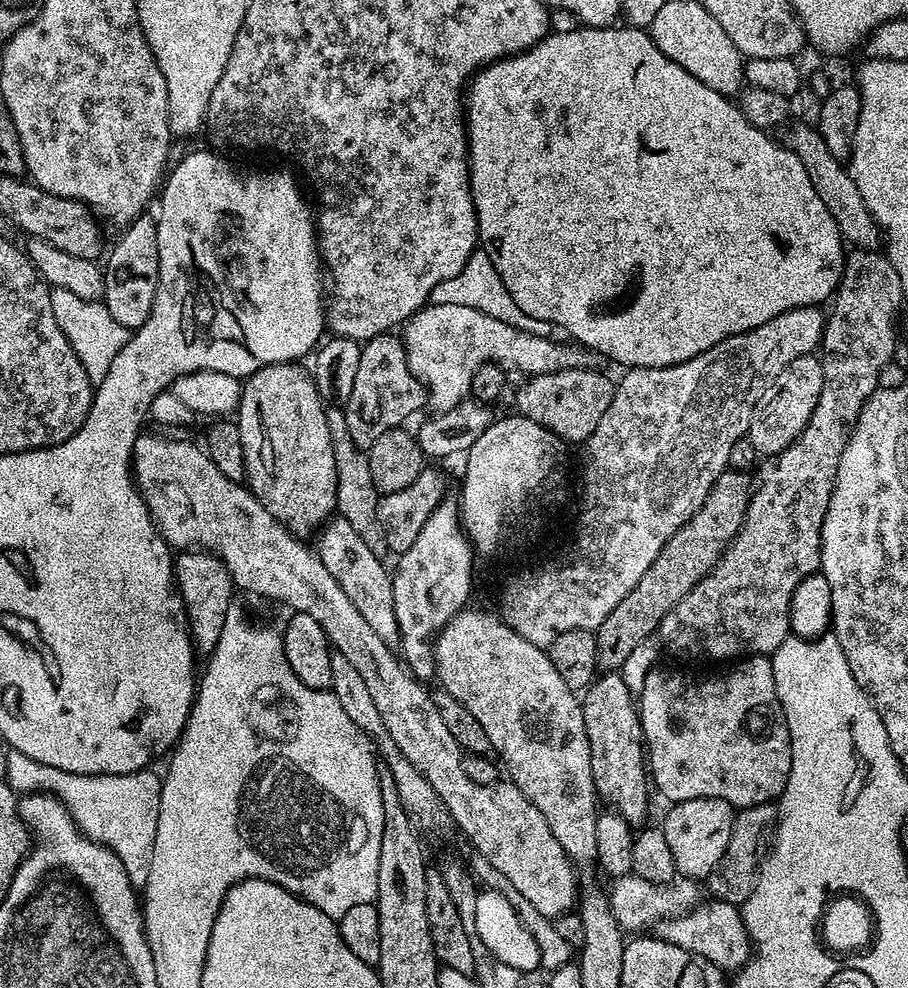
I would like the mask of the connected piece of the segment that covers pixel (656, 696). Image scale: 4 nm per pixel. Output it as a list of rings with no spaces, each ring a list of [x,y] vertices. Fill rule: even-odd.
[[[750,656],[741,659],[733,672],[725,676],[716,676],[713,680],[695,680],[692,676],[683,676],[680,672],[667,672],[664,668],[656,668],[644,676],[644,685],[638,688],[638,707],[640,721],[644,731],[646,745],[646,764],[650,769],[650,780],[668,802],[689,800],[690,798],[718,798],[731,804],[733,809],[749,808],[759,804],[770,804],[779,801],[784,792],[786,782],[790,778],[790,734],[786,726],[786,718],[782,714],[782,706],[778,702],[778,690],[774,686],[774,670],[772,661],[767,656]]]

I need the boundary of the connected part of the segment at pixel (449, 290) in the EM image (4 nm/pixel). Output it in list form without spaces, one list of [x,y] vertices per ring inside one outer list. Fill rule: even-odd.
[[[482,250],[472,252],[466,266],[462,266],[462,271],[454,274],[454,278],[446,278],[446,282],[438,282],[438,286],[434,286],[431,303],[438,306],[471,306],[474,310],[482,310],[482,314],[490,314],[490,318],[506,322],[517,333],[529,332],[548,338],[554,332],[553,324],[542,322],[542,318],[530,318],[530,314],[526,314],[526,310],[519,308],[518,302],[510,298],[510,290],[506,290],[502,278],[498,278],[494,262],[490,262],[490,258]]]

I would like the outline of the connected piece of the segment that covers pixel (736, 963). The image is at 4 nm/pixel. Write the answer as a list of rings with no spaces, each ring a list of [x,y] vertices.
[[[715,898],[705,899],[680,916],[661,918],[654,925],[654,935],[674,946],[682,946],[682,950],[690,950],[690,954],[706,958],[706,962],[714,962],[722,970],[743,968],[754,952],[752,939],[748,937],[740,908]]]

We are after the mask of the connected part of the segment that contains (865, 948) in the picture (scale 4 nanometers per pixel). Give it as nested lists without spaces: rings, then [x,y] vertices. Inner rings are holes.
[[[828,888],[828,892],[824,892],[824,900],[820,900],[816,924],[812,924],[812,940],[816,940],[821,958],[836,964],[872,956],[872,952],[876,952],[876,944],[880,944],[880,915],[876,912],[876,904],[872,904],[860,888]]]

